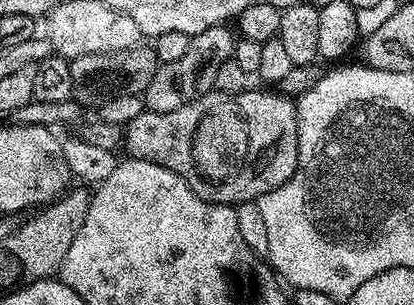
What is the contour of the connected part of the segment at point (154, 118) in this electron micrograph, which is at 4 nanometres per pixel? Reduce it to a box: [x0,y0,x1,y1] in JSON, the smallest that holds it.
[124,90,298,206]

